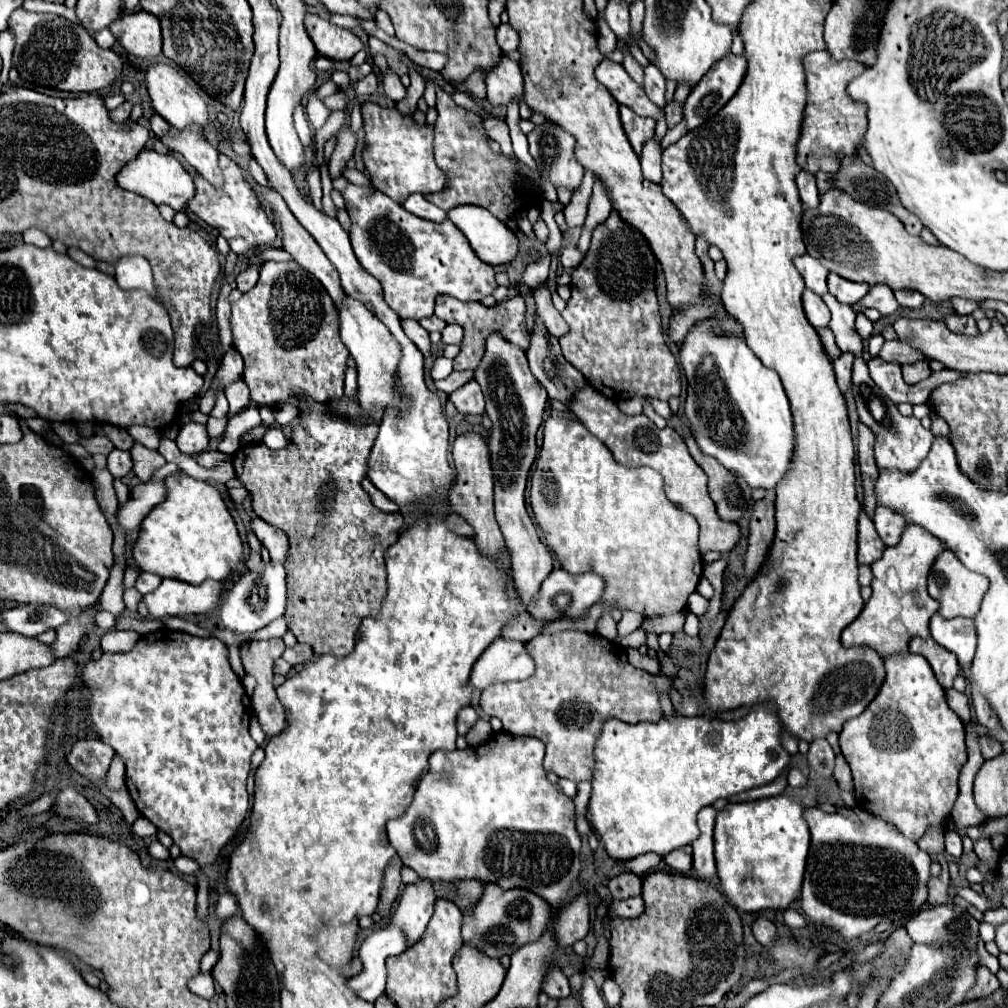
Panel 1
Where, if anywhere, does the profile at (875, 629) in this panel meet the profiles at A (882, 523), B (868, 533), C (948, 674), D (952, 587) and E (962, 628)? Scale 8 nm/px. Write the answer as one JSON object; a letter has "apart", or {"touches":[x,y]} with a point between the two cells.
{"A":{"touches":[900,538]},"B":{"touches":[880,557]},"C":{"touches":[916,636]},"D":{"touches":[927,580]},"E":{"touches":[929,622]}}

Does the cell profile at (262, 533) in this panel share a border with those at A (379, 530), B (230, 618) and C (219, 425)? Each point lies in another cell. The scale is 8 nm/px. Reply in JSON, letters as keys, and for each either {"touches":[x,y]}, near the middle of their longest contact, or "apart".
{"A":{"touches":[279,529]},"B":{"touches":[277,563]},"C":"apart"}

